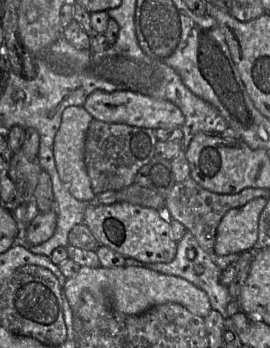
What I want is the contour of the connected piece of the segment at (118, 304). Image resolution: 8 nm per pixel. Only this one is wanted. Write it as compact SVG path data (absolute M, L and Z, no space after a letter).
M125 265L112 268L81 266L75 276L67 278L63 289L74 315L81 305L83 291L106 292L114 309L128 315L141 314L155 305L164 303L178 303L203 318L211 311L207 294L191 282L140 266Z

